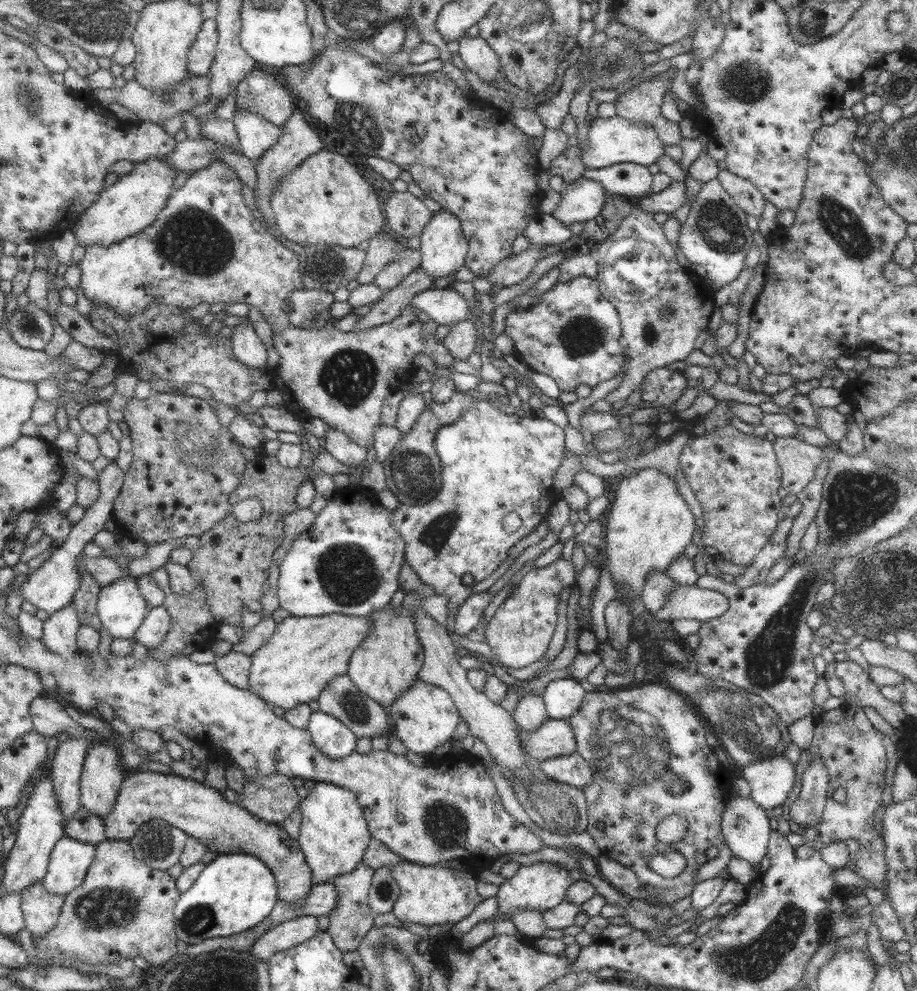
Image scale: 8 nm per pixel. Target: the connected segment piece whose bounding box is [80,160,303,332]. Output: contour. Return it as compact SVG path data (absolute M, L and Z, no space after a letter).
M223 162L211 163L197 170L187 178L163 206L156 219L143 231L125 240L101 246L95 244L86 249L80 262L81 284L87 297L95 305L107 305L118 313L138 313L153 301L161 304L187 308L192 311L201 303L233 304L243 302L255 306L270 326L272 332L279 332L290 326L287 314L281 309L292 291L303 288L299 257L267 234L259 222L251 216L251 211L243 206L238 176Z

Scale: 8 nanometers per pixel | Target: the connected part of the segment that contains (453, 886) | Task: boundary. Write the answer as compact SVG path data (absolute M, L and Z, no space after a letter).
M403 861L393 865L393 868L390 869L390 874L393 880L396 880L399 889L397 900L395 900L392 906L392 913L403 924L413 922L413 924L421 924L421 926L427 927L433 924L442 925L448 922L454 924L454 922L465 918L482 901L481 896L476 893L477 879L475 876L464 871L460 872L455 868L448 868L443 863L421 866Z

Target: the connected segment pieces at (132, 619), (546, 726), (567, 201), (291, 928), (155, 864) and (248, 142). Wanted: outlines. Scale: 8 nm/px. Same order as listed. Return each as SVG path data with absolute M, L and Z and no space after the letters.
M121 578L111 582L103 588L99 596L99 617L101 617L103 628L113 636L113 639L129 640L140 628L147 615L147 605L137 588L136 578Z
M548 719L537 730L519 730L516 735L522 752L537 763L576 752L575 736L566 720Z
M582 177L566 183L561 193L561 200L551 215L565 226L595 219L606 197L599 182Z
M295 917L263 933L250 948L256 959L268 960L276 952L304 943L317 933L317 917Z
M151 819L136 830L129 844L137 861L144 862L148 868L166 871L180 863L183 842L187 842L188 837L161 819Z
M235 109L233 125L236 126L237 141L241 155L255 162L265 150L269 150L281 134L281 128L269 124L257 114Z

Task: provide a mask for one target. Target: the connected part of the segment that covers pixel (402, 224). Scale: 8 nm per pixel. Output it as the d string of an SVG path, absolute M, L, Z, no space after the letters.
M408 192L393 193L385 202L386 225L401 238L419 236L433 212Z

